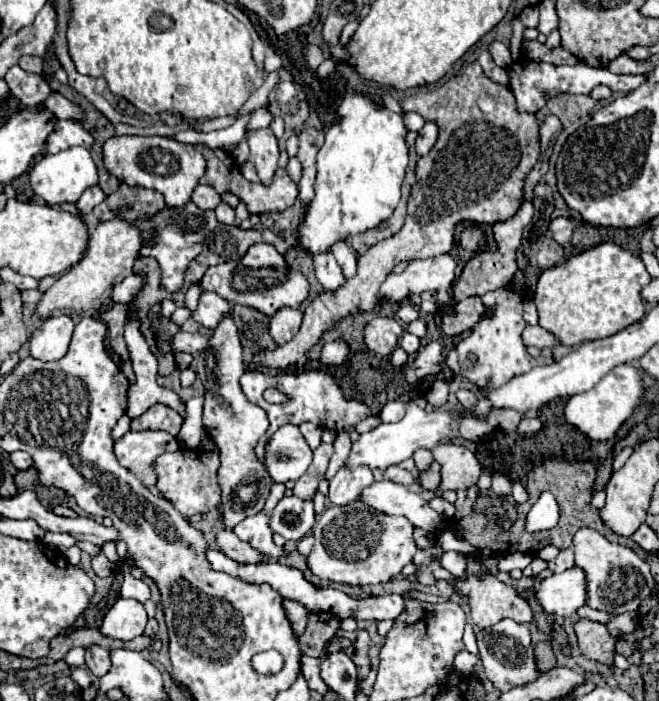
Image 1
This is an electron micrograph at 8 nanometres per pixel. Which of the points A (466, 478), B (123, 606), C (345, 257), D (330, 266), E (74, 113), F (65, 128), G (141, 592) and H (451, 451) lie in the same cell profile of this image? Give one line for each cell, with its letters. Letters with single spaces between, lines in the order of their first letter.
A H
B
C
D
E
F
G

